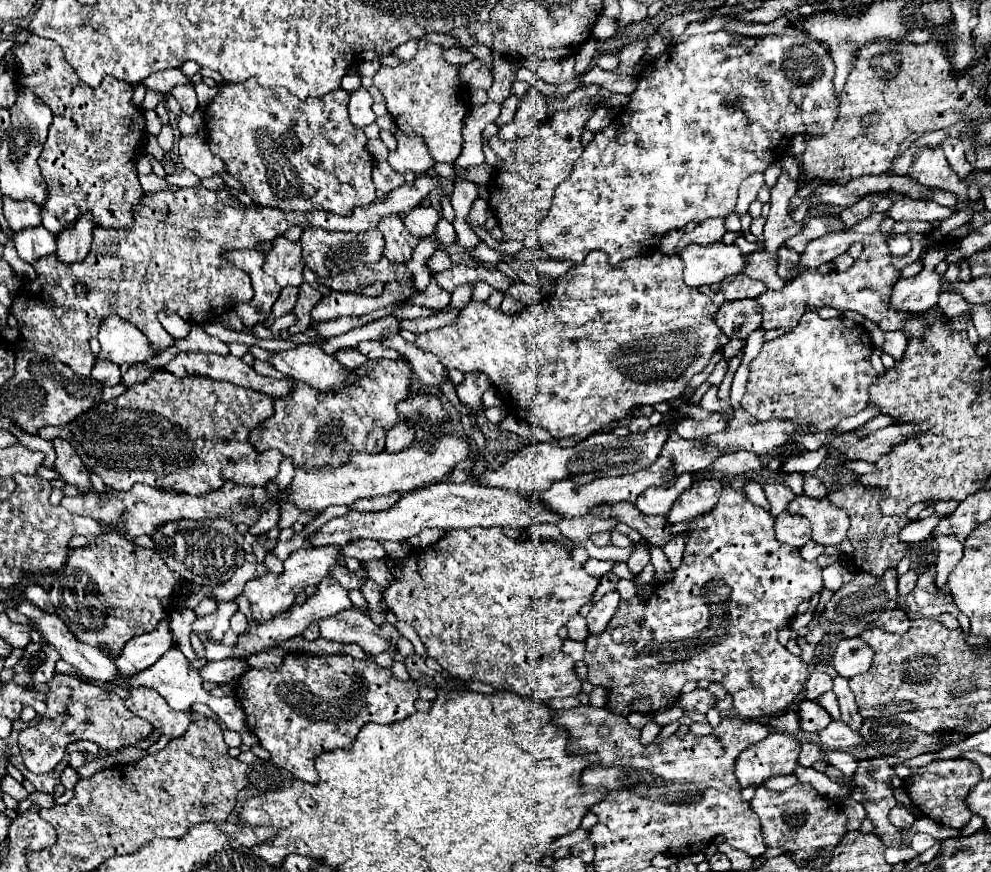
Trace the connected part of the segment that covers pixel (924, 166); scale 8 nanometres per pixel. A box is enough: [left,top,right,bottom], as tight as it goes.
[908,145,968,209]

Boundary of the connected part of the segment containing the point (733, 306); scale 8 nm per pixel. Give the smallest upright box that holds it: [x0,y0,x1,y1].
[714,299,762,339]

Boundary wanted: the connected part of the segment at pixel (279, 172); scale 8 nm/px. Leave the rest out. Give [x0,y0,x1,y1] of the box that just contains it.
[206,81,376,215]

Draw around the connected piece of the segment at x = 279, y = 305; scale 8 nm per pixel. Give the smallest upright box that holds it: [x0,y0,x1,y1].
[266,287,298,325]

